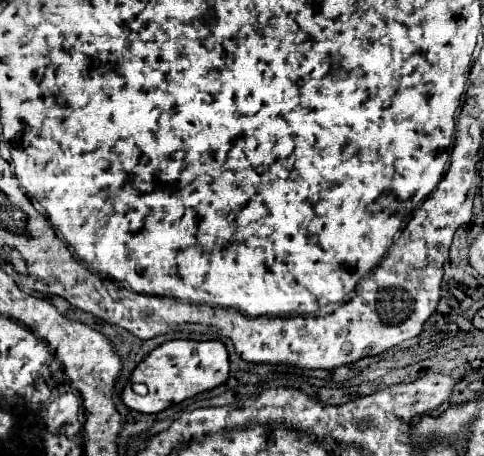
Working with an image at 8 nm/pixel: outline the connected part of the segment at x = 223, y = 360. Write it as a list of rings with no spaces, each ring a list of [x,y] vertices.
[[[172,340],[148,354],[132,372],[130,382],[146,384],[148,394],[138,396],[132,392],[130,384],[122,390],[122,402],[142,414],[156,414],[174,404],[180,404],[186,398],[192,398],[200,392],[212,390],[228,380],[228,350],[222,342],[194,342],[194,340]]]

